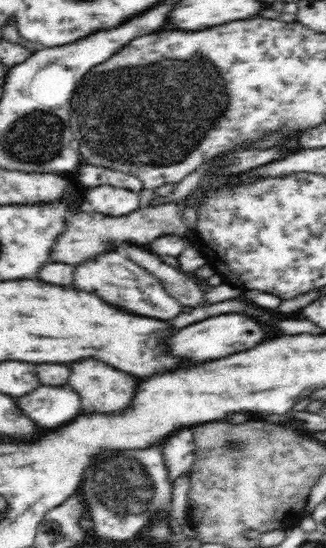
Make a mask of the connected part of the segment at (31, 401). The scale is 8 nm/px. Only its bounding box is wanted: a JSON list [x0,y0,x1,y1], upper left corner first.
[18,385,82,427]

